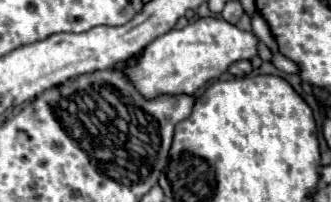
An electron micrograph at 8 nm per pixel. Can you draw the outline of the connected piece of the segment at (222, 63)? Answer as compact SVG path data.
M199 18L181 30L171 30L143 48L143 54L131 56L125 76L137 92L153 100L163 94L195 94L207 82L217 80L235 60L251 60L257 54L257 36L243 32L223 18Z

